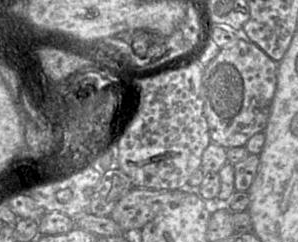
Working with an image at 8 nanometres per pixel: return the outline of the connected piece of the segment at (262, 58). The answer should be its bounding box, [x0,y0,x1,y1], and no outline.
[204,35,277,149]

